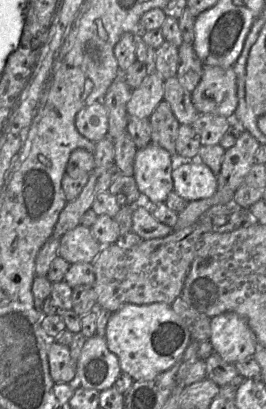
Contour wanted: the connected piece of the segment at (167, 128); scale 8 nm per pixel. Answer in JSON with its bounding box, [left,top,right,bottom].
[150,100,180,156]

